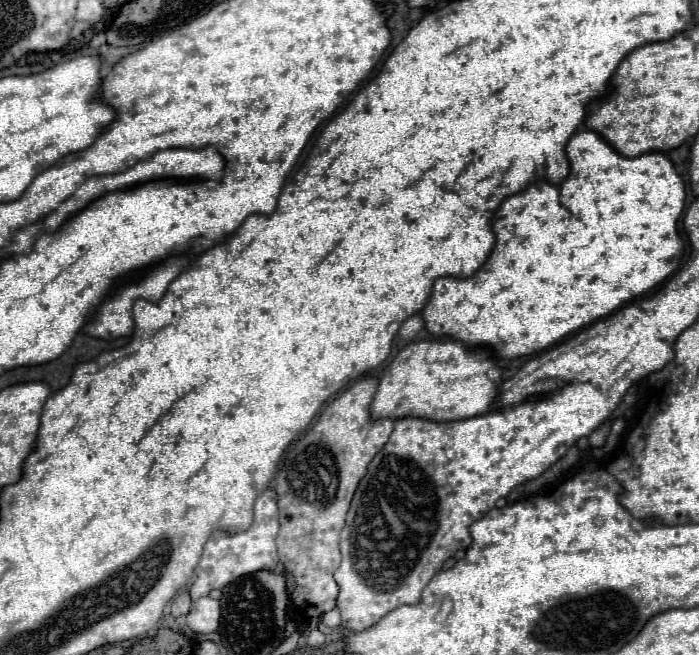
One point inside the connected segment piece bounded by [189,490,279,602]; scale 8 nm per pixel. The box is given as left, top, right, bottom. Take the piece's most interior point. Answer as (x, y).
(225, 558)

